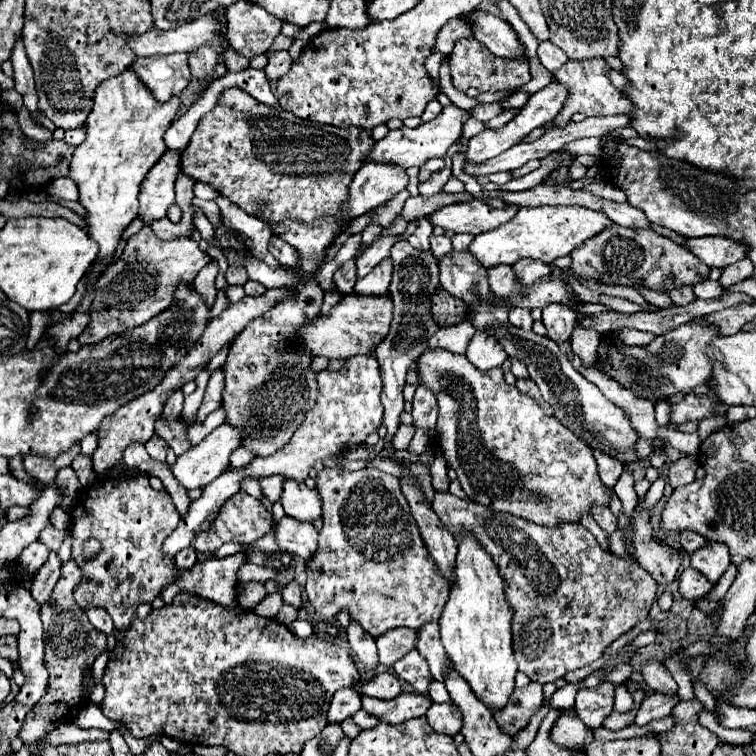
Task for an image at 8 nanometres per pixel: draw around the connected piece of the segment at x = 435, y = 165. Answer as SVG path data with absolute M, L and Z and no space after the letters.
M440 157L426 161L426 163L420 167L420 181L428 181L432 173L436 173L436 171L440 171L440 169L444 169L444 167L446 167L446 165L444 165L444 161L442 161Z

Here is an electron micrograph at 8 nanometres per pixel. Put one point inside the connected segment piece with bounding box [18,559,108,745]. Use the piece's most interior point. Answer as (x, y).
(72, 644)

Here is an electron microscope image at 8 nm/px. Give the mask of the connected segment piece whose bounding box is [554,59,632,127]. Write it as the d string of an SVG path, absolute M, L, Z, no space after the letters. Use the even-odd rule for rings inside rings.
M604 59L566 61L558 71L554 71L554 77L570 89L570 95L564 103L564 109L554 119L556 127L570 123L570 117L574 113L582 113L586 117L596 117L596 115L628 115L632 111L632 103L628 103L628 99L620 97L620 91L610 85L606 71L608 71L608 65Z

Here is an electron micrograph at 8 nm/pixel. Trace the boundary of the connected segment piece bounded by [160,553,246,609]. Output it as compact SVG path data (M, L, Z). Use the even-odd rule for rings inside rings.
M242 553L196 563L192 571L180 571L180 579L164 587L160 597L164 599L164 603L168 603L178 593L196 593L211 601L214 599L214 603L220 603L224 607L240 609L234 597L238 585L236 571L242 563L246 563L246 557Z

